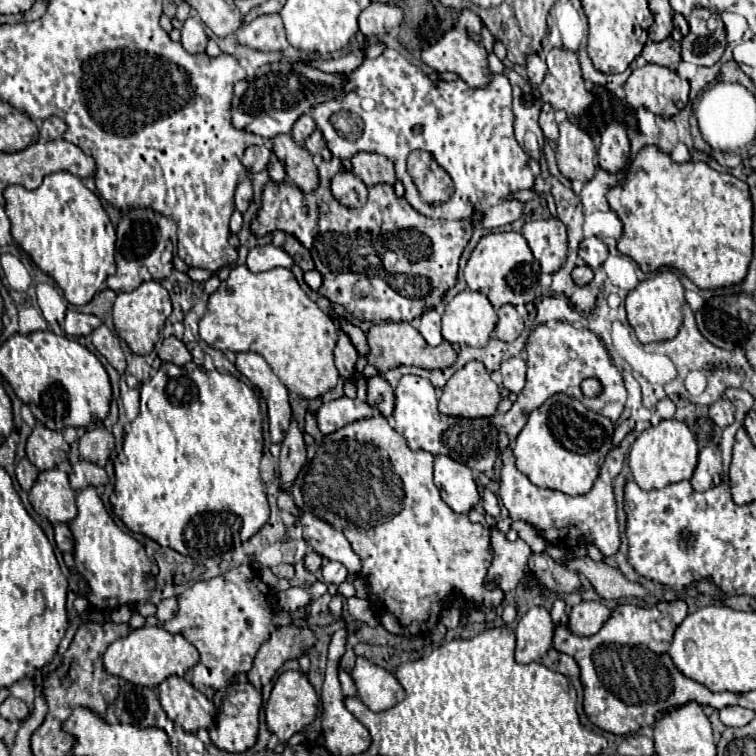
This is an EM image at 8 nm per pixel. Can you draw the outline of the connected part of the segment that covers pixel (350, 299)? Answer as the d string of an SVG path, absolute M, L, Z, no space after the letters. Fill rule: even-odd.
M268 182L262 190L260 210L250 224L250 230L256 236L266 236L276 230L296 236L308 248L308 252L312 254L312 260L316 264L316 270L324 278L320 294L326 296L332 304L344 306L354 318L370 320L374 324L388 322L388 320L412 322L424 310L434 308L440 302L440 298L456 284L458 260L460 260L462 250L466 248L468 240L472 238L472 222L470 220L454 220L452 222L452 220L434 220L434 218L422 216L408 204L408 200L404 196L396 196L396 192L390 184L372 186L370 194L368 194L368 202L362 208L346 208L340 202L336 202L330 192L328 192L328 212L320 210L320 212L316 212L316 216L310 216L306 206L308 206L306 196L296 186L286 184L286 182L280 182L280 184ZM366 230L372 232L374 240L352 240L358 232L366 232ZM400 232L412 232L414 238L404 238L404 242L398 238L396 250L388 248L386 240L390 238L390 234L400 234ZM416 238L428 242L428 252L418 258L414 258L414 240ZM358 284L368 284L368 292L358 292Z

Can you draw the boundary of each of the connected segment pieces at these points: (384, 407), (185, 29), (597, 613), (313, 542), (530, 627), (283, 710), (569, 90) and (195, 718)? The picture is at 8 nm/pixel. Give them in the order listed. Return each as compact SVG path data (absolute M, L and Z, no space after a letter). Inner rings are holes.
M382 376L368 378L368 406L380 410L382 416L390 418L394 412L394 390Z
M188 18L182 26L182 46L190 54L200 54L206 50L206 44L208 44L208 36L204 32L204 24L196 18Z
M580 602L572 608L568 616L568 626L578 636L592 636L596 634L606 620L610 618L612 610L602 602Z
M304 512L300 516L302 528L304 528L304 540L324 558L328 560L336 560L342 562L346 566L348 572L360 572L360 558L358 554L352 550L350 542L346 540L346 536L336 530L332 524L316 518L310 512Z
M542 606L530 608L516 628L516 662L538 662L550 648L554 638L554 622Z
M284 672L278 676L270 700L266 704L266 724L268 730L278 736L280 742L288 742L300 728L304 728L306 724L312 724L316 718L316 710L318 710L318 696L312 688L312 684L308 682L308 678L302 672Z
M552 48L546 54L548 74L540 84L542 100L552 104L554 110L566 110L568 116L582 114L594 100L584 88L584 78L578 54L566 48Z
M170 676L158 686L158 696L168 718L186 732L212 728L216 720L214 704L180 676Z

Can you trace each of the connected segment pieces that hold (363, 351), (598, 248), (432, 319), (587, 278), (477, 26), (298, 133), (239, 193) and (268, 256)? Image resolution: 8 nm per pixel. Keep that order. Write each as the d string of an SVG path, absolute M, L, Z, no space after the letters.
M340 318L338 320L338 328L350 338L350 342L354 344L354 348L358 350L358 354L360 356L368 356L370 354L370 346L368 346L368 342L366 342L366 334L358 328L358 326L354 326L350 320L346 320L346 318Z
M586 238L582 244L580 244L580 250L578 250L578 256L592 268L596 270L598 266L602 266L608 258L608 246L600 240L600 238Z
M436 310L424 312L422 318L420 318L418 332L424 336L424 340L430 346L438 346L442 342L442 334L440 334L440 314Z
M576 266L576 268L572 270L572 278L574 278L574 282L576 282L576 284L584 286L584 284L592 282L592 278L594 278L594 272L592 272L588 266Z
M462 10L458 16L458 26L468 30L470 34L480 34L482 32L482 20L478 14L474 14L472 10Z
M304 114L304 116L300 116L300 118L294 122L294 126L292 126L292 138L294 138L296 144L304 144L304 140L306 140L314 130L316 130L314 120L310 118L310 114Z
M246 178L239 183L234 195L235 208L244 213L253 198L253 187L251 180Z
M266 244L266 246L256 246L250 250L250 254L246 258L246 266L250 272L266 272L276 266L290 268L292 258L284 250L280 250L278 246Z

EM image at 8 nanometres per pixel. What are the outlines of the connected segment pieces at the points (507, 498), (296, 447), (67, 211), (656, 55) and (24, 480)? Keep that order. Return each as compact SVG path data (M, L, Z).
M630 432L606 458L592 490L584 496L568 496L558 490L536 488L516 466L512 446L502 452L502 474L500 474L500 500L510 512L512 520L524 520L536 528L536 532L558 548L574 548L580 544L594 544L604 556L614 556L620 548L618 532L618 514L616 514L616 496L614 496L614 478L620 474L628 448L634 444L636 434Z
M292 420L290 430L282 442L282 452L280 452L280 488L290 492L298 472L302 470L302 466L306 464L306 446L304 446L304 438L302 432L298 428L298 424Z
M56 172L44 178L36 190L26 190L22 186L8 186L4 190L6 214L12 224L14 242L32 256L36 266L52 276L56 284L64 290L64 296L70 304L82 306L88 304L94 294L102 288L108 276L116 274L116 228L110 222L106 210L102 208L100 198L84 186L84 182L70 172Z
M666 38L662 42L648 40L646 46L644 46L644 50L642 50L642 58L646 62L660 64L660 66L676 70L678 64L680 64L680 44L674 42L672 38Z
M22 458L18 464L16 464L16 480L20 484L22 490L30 490L34 480L38 478L40 470L28 460L28 458Z

